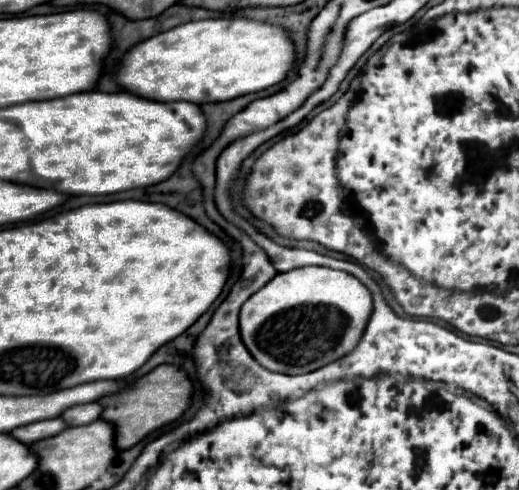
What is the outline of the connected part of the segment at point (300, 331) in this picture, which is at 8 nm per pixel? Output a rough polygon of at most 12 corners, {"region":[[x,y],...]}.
{"region":[[330,267],[278,273],[242,305],[266,369],[350,353],[370,291]]}

